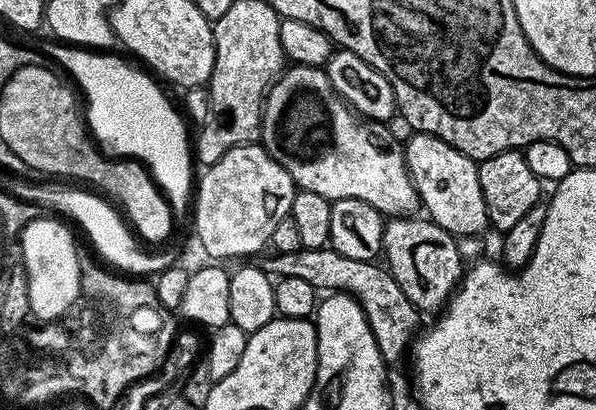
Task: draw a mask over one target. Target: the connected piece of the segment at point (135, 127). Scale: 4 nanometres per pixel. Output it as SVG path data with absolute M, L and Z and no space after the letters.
M87 54L77 64L79 76L83 76L87 92L91 92L91 120L95 120L99 136L103 136L111 148L119 148L119 152L139 152L139 156L147 156L147 160L155 164L155 176L159 176L163 188L171 192L172 209L179 210L186 204L188 207L193 192L193 152L187 149L187 128L180 109L167 101L166 94L150 80L152 77L146 71L138 72L125 61L107 55L111 54Z

